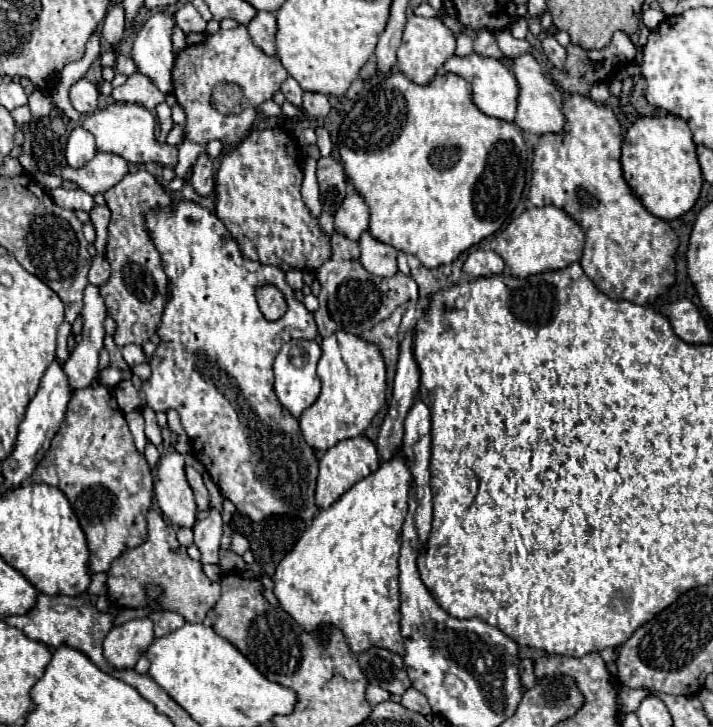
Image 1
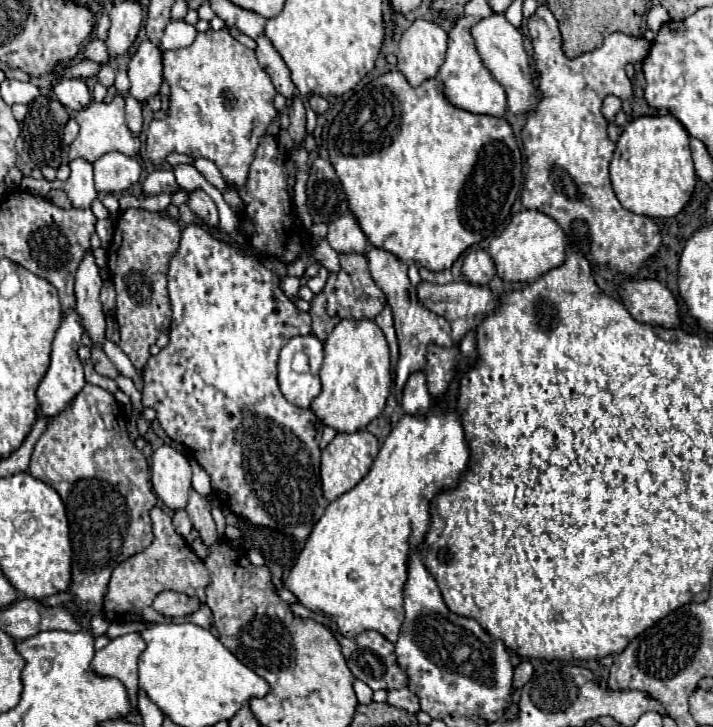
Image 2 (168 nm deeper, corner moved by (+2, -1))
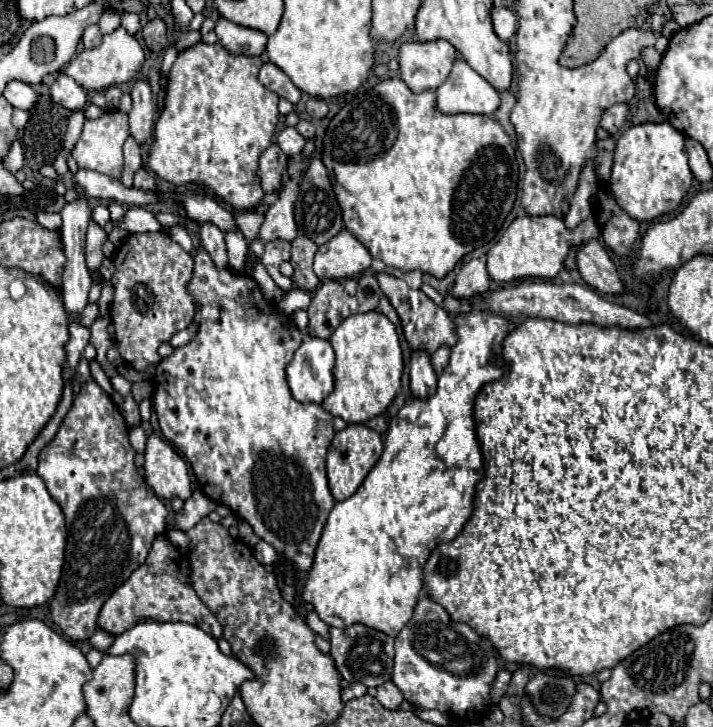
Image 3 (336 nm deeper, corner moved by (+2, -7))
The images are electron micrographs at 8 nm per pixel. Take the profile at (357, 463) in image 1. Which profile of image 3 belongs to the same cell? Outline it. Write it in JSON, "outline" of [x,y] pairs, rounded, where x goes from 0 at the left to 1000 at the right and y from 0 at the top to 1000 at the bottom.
{"outline":[[[502,582],[502,585],[485,585],[480,593],[474,593],[460,615],[460,629],[457,629],[460,664],[468,686],[471,689],[488,686],[505,670],[516,648],[533,631],[533,626],[536,626],[536,604],[525,590]]]}

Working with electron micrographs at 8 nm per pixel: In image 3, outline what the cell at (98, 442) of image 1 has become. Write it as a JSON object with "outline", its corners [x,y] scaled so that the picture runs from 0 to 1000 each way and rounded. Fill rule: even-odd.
{"outline":[[[126,521],[115,530],[112,541],[104,546],[104,557],[93,571],[81,598],[65,618],[59,618],[53,653],[62,659],[67,678],[81,689],[93,711],[95,725],[95,750],[93,750],[93,774],[87,783],[87,796],[81,802],[79,818],[70,827],[73,854],[87,865],[87,871],[101,882],[118,882],[132,873],[137,865],[135,851],[149,829],[149,824],[191,785],[208,766],[213,744],[233,733],[233,695],[216,675],[208,673],[202,656],[191,648],[188,640],[191,620],[180,607],[180,587],[165,560],[140,530]],[[90,615],[101,626],[87,626],[79,618]]]}

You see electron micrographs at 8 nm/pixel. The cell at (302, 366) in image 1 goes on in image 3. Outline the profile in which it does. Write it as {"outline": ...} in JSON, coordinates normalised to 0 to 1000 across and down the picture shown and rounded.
{"outline":[[[446,464],[424,469],[401,508],[412,549],[421,554],[452,554],[468,535],[468,497],[463,469]]]}

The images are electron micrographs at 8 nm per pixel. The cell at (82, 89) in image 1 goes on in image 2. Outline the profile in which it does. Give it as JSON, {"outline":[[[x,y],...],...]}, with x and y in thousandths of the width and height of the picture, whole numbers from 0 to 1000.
{"outline":[[[95,109],[95,111],[87,111],[76,120],[76,128],[81,133],[81,139],[101,150],[101,153],[115,153],[126,139],[129,139],[129,128],[123,122],[123,117],[115,111],[115,109]]]}

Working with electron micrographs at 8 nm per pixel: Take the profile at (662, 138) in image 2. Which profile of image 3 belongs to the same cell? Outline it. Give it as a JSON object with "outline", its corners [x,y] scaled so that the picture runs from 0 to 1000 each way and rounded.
{"outline":[[[900,169],[878,177],[864,194],[861,205],[861,246],[856,238],[853,254],[864,279],[892,304],[914,304],[945,290],[971,254],[971,235],[965,230],[965,213],[959,208],[959,186],[951,183],[940,169]]]}

